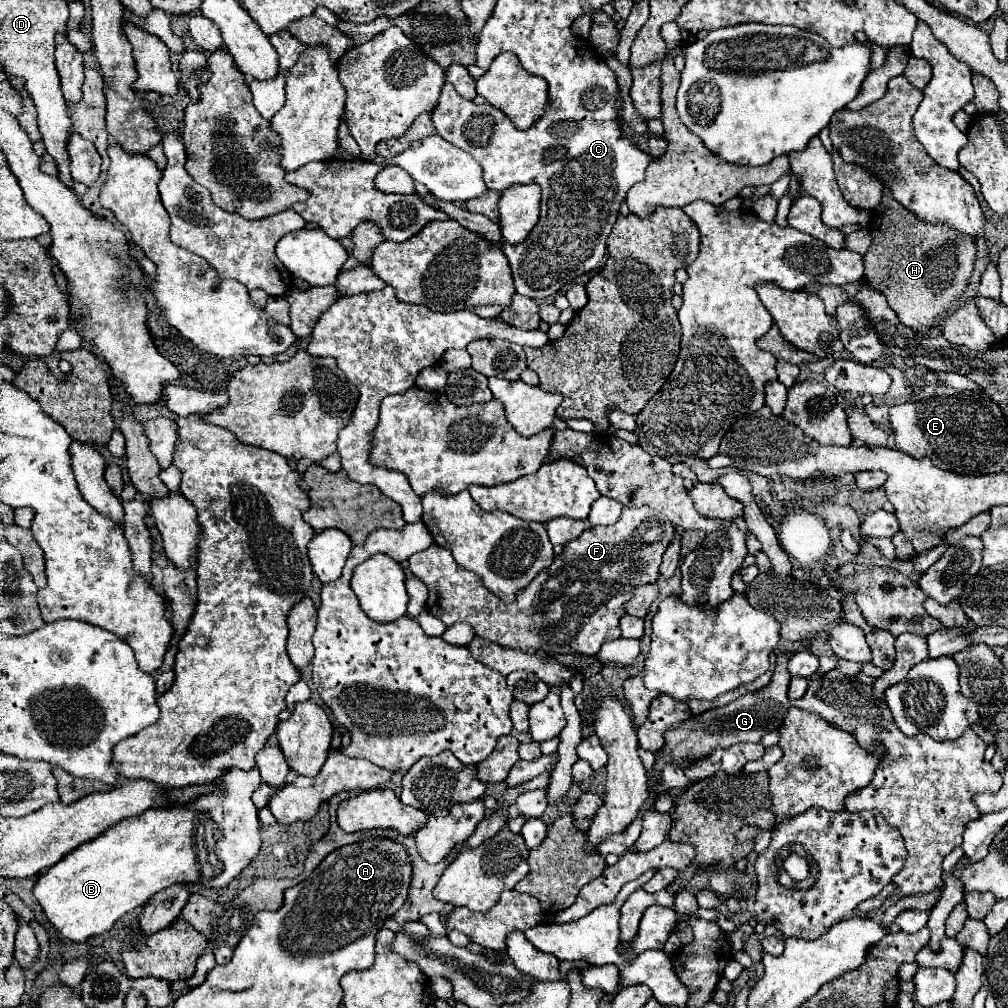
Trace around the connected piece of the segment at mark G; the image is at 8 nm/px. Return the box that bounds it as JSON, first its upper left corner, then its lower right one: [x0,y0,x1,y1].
[655,652,791,778]

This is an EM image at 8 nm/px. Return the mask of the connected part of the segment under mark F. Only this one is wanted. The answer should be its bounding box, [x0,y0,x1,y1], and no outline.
[409,506,673,656]

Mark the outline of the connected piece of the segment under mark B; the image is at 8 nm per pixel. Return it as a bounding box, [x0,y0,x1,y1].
[33,768,261,942]

